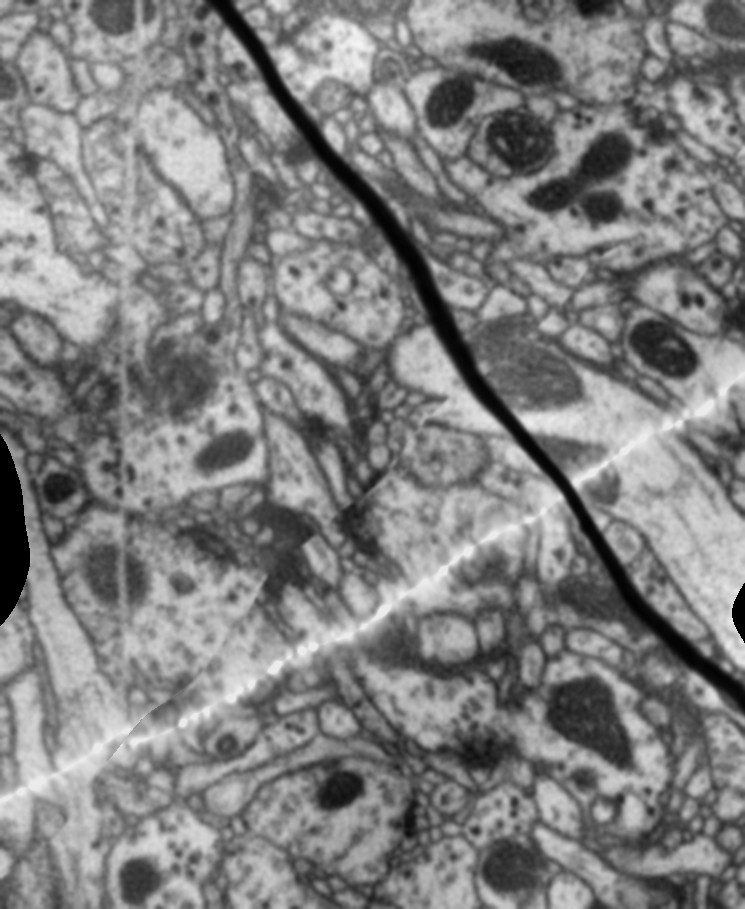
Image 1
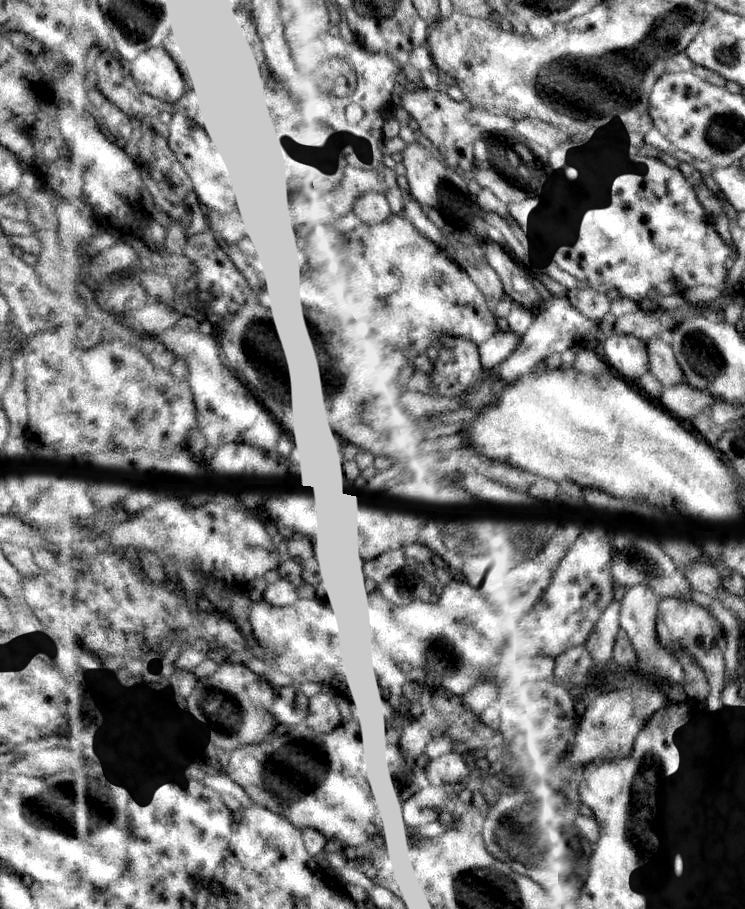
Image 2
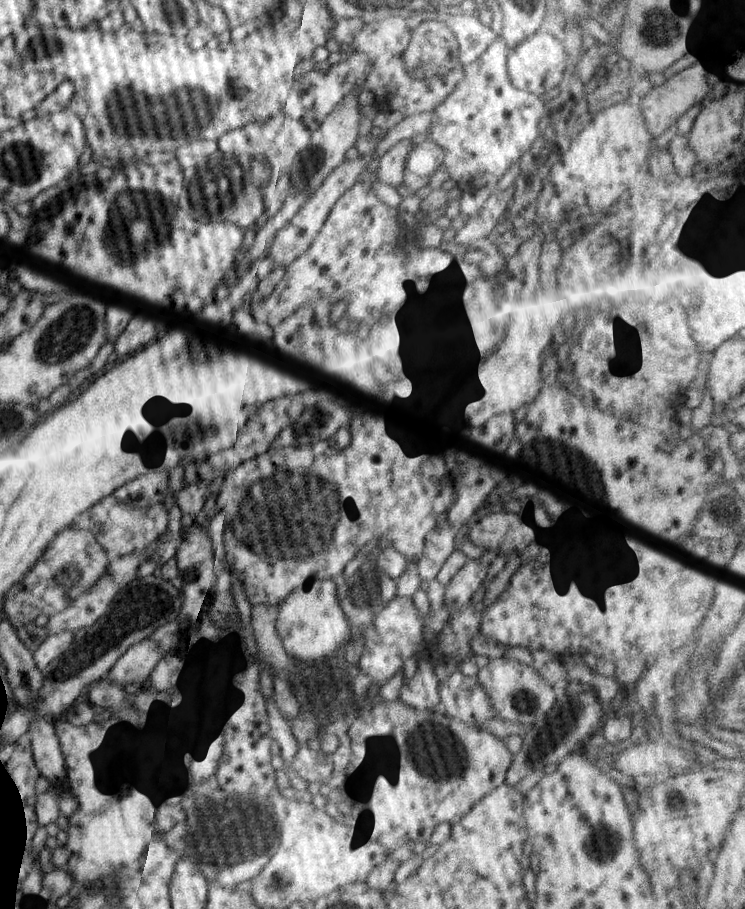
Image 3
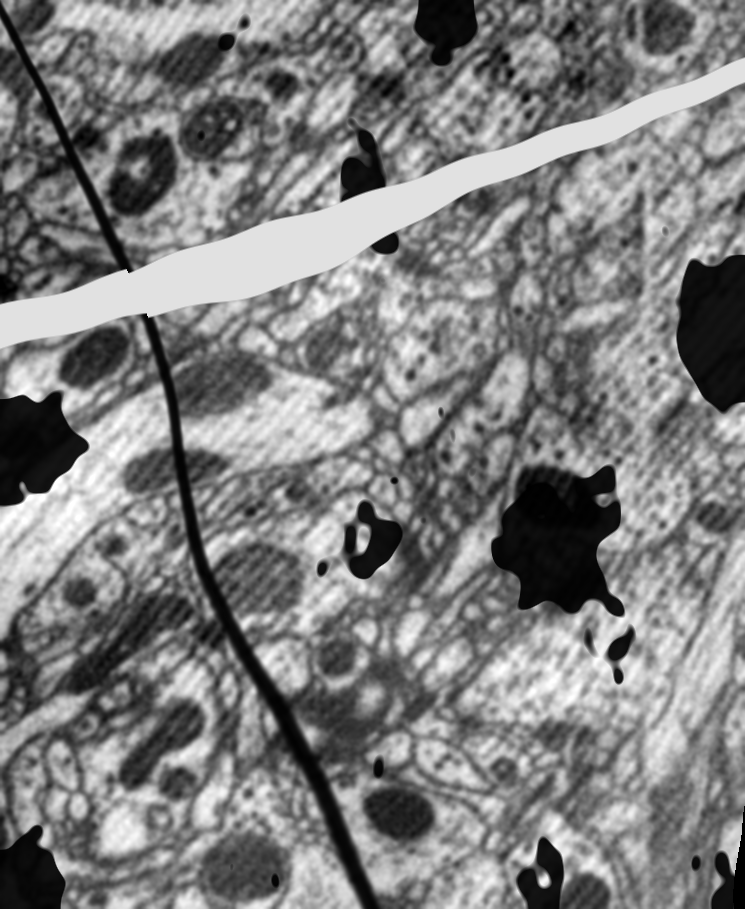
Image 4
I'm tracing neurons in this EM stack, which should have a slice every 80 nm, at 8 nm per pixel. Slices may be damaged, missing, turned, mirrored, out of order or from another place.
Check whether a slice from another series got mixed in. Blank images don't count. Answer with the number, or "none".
none

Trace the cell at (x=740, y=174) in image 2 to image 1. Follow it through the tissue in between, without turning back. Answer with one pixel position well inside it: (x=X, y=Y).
(x=731, y=200)

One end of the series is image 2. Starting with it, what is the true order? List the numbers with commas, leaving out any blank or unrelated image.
2, 3, 4, 1

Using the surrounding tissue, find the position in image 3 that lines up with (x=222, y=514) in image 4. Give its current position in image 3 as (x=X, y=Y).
(x=251, y=447)

